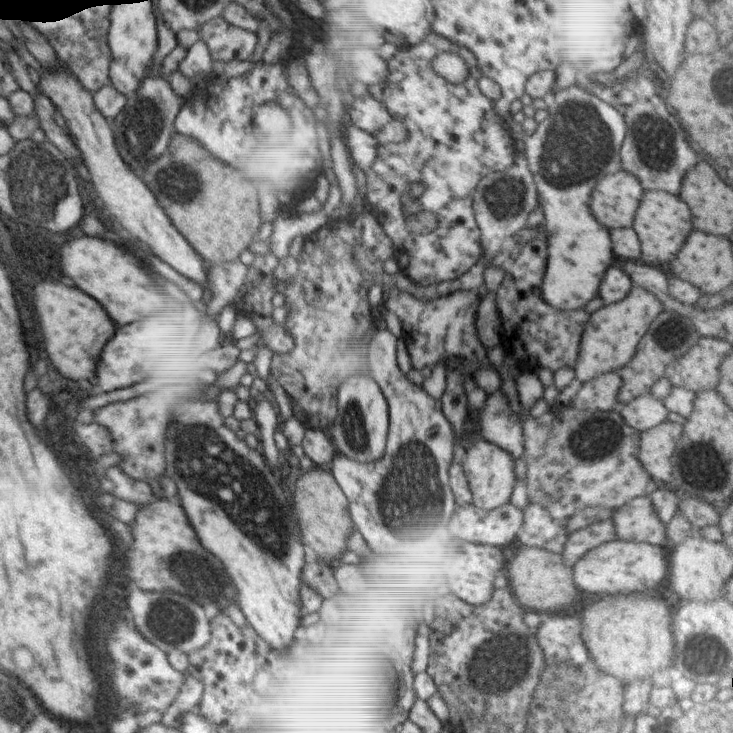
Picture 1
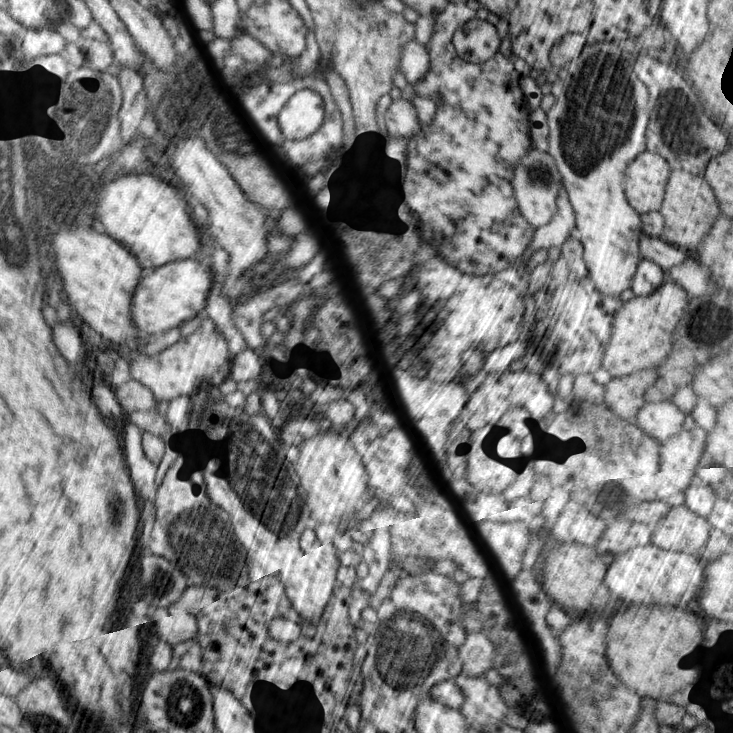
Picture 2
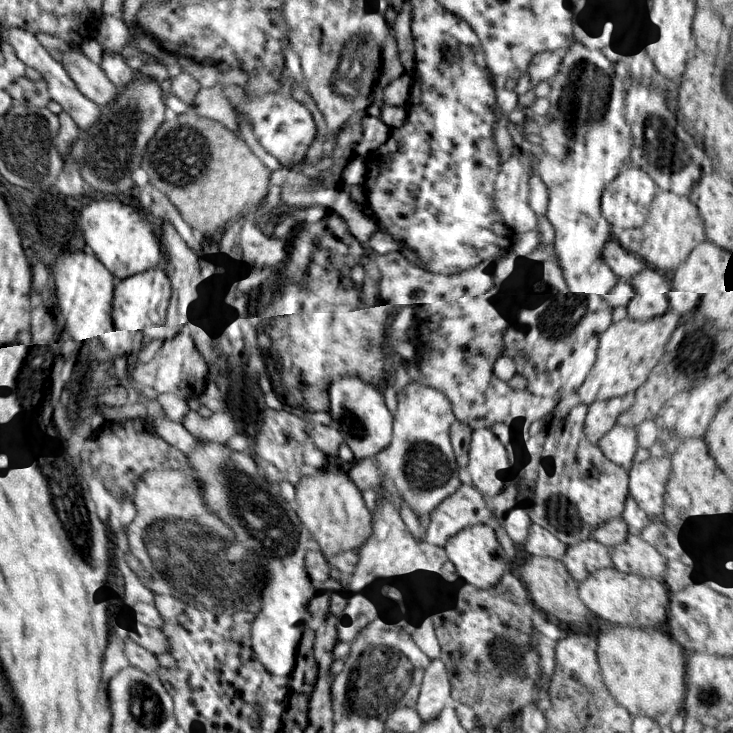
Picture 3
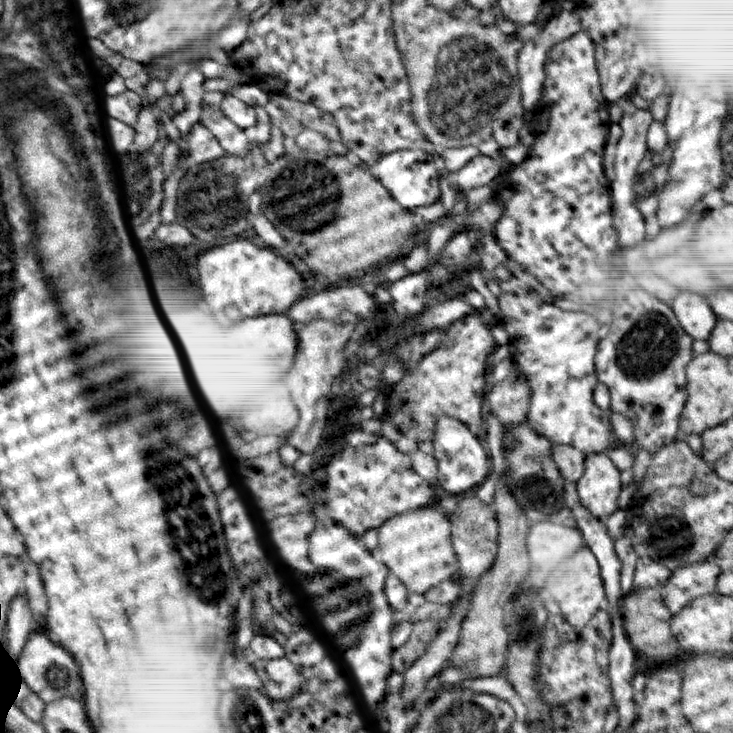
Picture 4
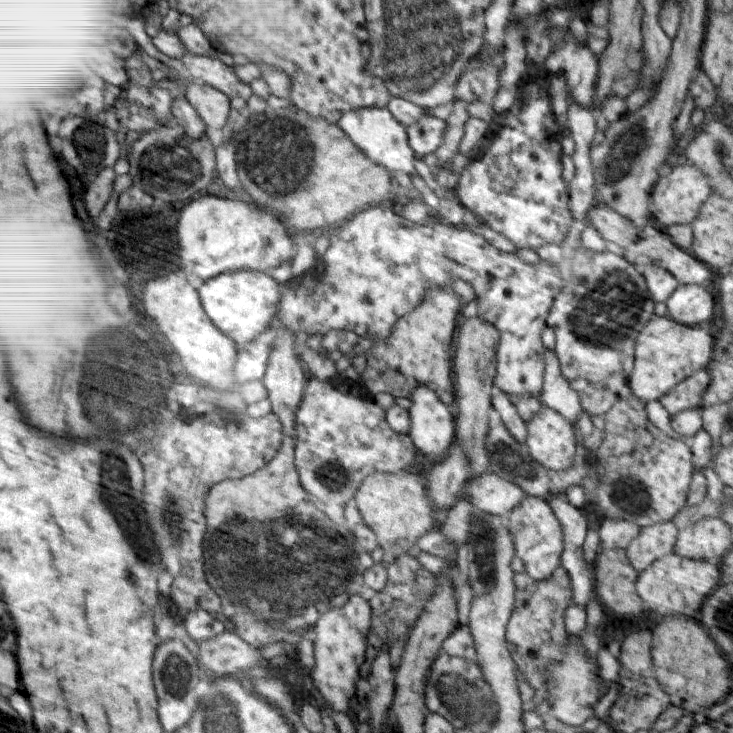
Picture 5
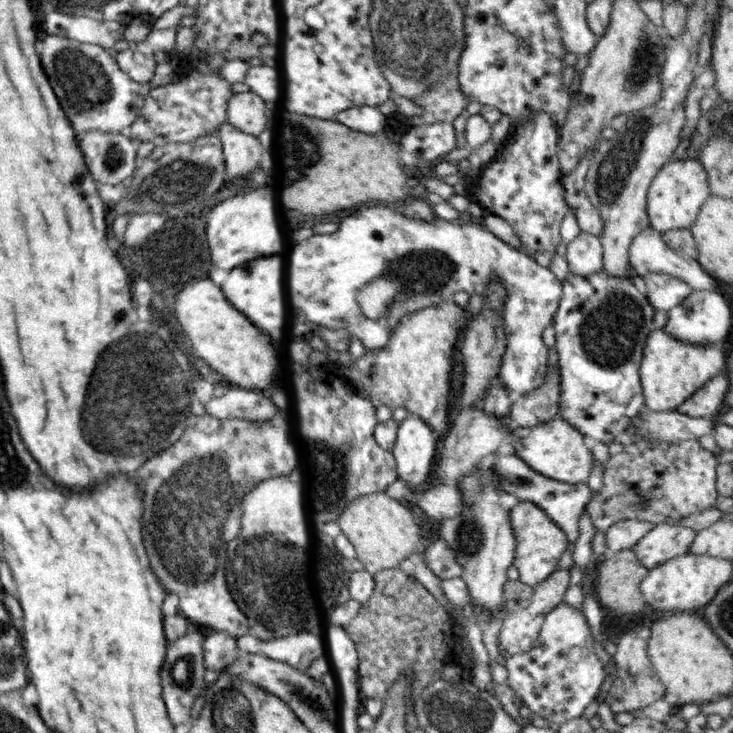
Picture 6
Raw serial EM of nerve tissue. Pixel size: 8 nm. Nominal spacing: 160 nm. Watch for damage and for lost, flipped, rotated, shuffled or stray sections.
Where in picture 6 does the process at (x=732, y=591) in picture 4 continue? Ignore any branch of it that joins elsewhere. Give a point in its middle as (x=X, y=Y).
(x=730, y=540)

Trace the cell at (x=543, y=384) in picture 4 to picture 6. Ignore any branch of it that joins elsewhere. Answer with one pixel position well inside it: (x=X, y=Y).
(x=359, y=278)

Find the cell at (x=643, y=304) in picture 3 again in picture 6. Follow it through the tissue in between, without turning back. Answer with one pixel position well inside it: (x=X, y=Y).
(x=707, y=317)

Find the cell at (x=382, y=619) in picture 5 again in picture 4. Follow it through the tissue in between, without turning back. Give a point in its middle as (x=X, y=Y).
(x=425, y=632)

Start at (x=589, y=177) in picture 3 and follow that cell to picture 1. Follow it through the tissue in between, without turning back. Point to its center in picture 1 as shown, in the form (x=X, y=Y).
(x=578, y=144)

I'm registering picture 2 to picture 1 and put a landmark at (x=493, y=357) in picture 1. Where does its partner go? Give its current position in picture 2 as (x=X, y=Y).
(x=524, y=343)

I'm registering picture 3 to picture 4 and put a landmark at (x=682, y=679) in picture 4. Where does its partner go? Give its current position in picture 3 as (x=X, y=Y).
(x=606, y=654)

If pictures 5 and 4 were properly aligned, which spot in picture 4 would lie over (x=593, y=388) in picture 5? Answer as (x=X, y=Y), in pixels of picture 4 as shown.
(x=644, y=432)

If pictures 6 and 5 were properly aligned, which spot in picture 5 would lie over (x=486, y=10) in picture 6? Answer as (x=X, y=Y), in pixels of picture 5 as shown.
(x=488, y=14)

